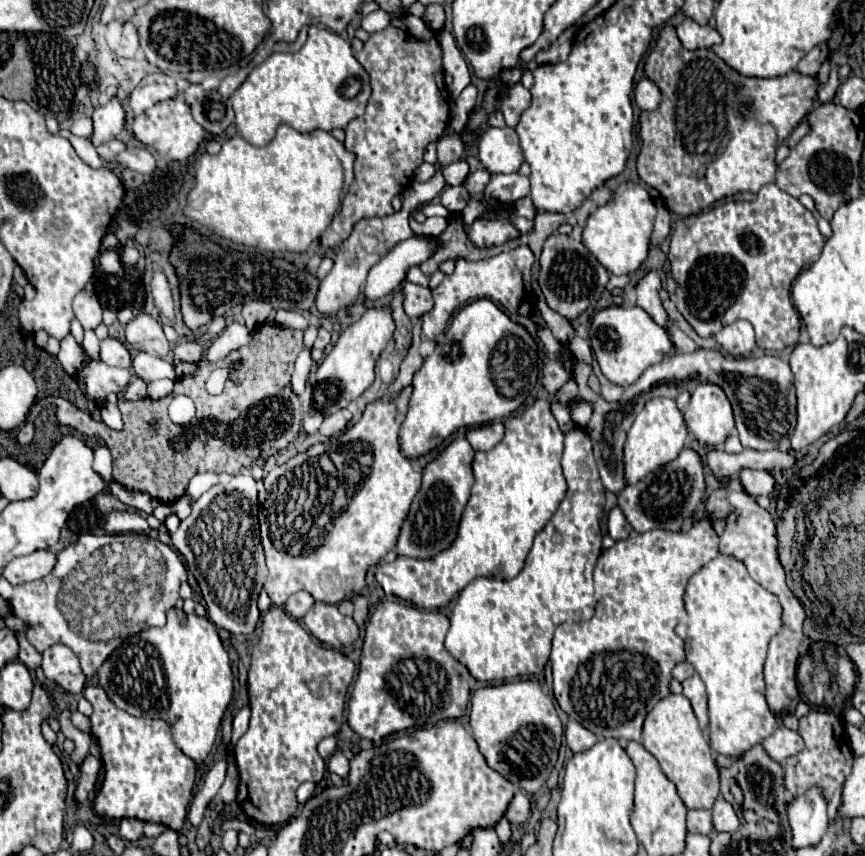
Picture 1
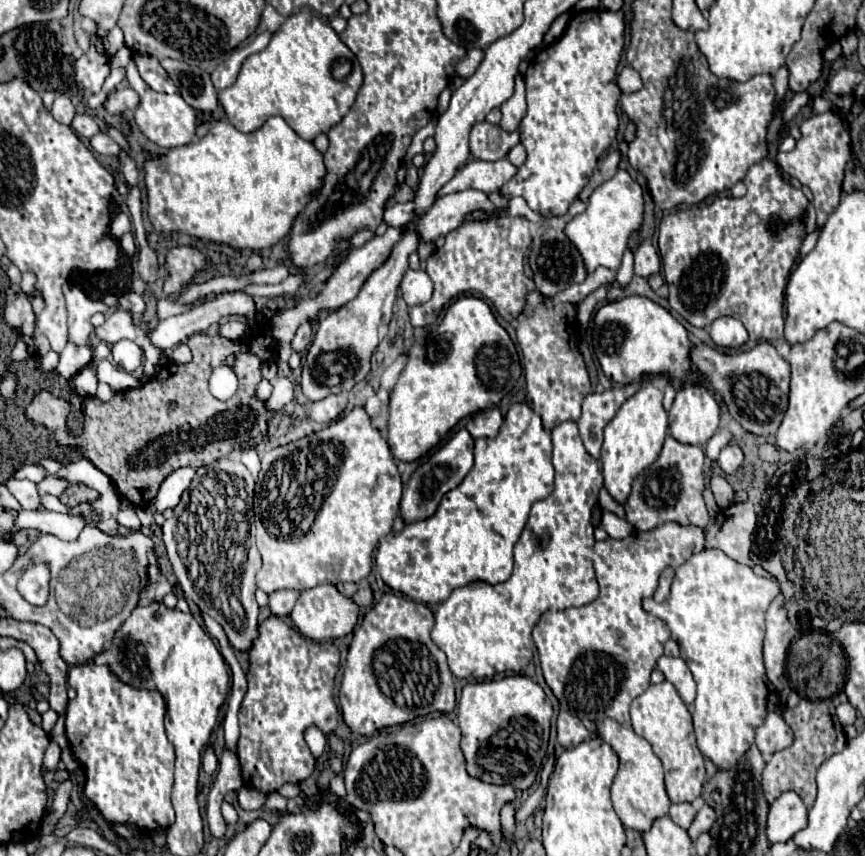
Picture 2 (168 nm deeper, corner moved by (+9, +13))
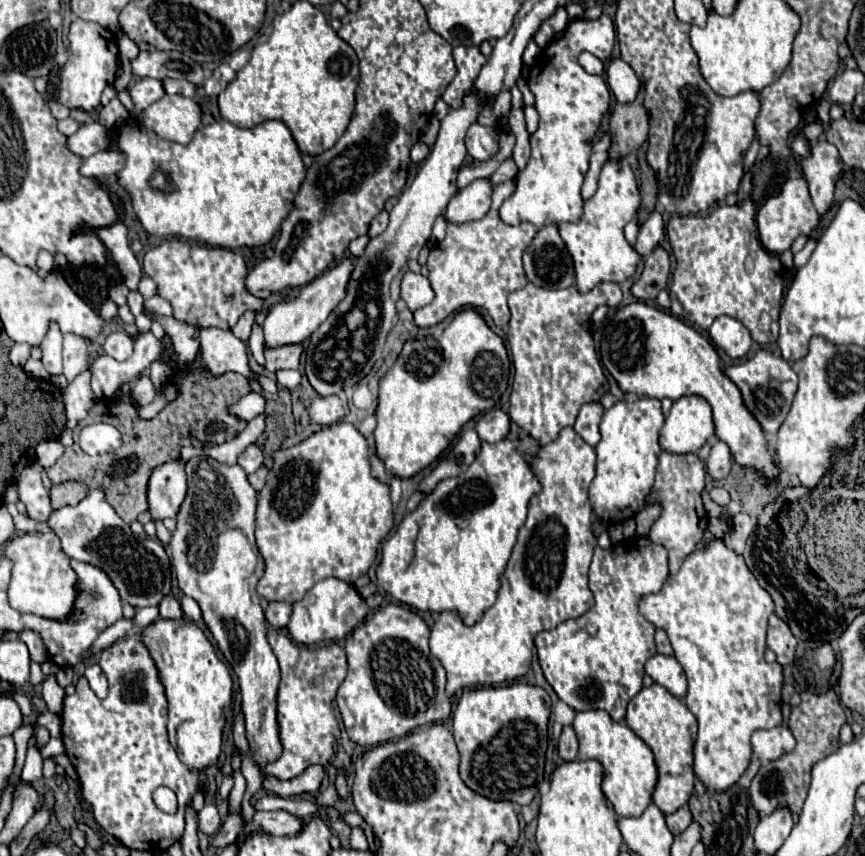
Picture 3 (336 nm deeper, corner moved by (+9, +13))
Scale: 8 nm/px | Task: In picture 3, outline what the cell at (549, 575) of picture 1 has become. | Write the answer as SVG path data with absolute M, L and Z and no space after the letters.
M566 427L556 441L542 445L532 455L530 467L542 491L530 499L528 519L500 577L496 603L472 627L460 623L454 613L440 613L432 625L430 651L446 669L448 697L464 687L500 685L526 675L532 663L534 637L566 619L578 619L592 607L588 563L598 543L590 529L593 511L588 501L588 485L594 479L594 465L594 447L584 443L572 427Z

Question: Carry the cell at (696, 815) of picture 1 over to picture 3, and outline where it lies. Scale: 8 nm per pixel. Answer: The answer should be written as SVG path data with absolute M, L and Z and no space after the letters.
M680 807L676 813L672 813L672 815L666 817L666 825L668 825L668 829L672 831L674 837L680 835L680 833L684 833L690 823L692 823L692 815L690 815L688 807Z

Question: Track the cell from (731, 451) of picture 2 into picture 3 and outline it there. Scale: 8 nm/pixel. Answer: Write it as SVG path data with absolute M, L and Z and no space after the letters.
M716 441L710 449L710 455L708 455L708 461L706 461L706 469L708 469L708 475L718 481L718 479L724 479L728 473L730 473L730 467L732 467L732 455L730 455L730 449L726 443L722 441Z

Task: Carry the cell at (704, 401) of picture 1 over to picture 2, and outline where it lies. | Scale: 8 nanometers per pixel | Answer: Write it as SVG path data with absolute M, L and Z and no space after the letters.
M684 383L670 409L670 433L680 443L706 445L720 425L720 405L702 383Z

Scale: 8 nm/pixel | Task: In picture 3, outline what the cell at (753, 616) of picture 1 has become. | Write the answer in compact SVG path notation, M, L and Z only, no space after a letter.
M712 539L706 547L698 547L692 555L688 555L688 559L682 563L680 571L676 575L670 575L660 593L658 595L646 595L640 599L640 613L644 615L646 621L650 621L654 627L658 629L664 629L668 639L670 639L670 645L674 649L674 657L678 659L678 663L684 667L684 673L686 673L686 679L688 679L688 693L686 693L686 705L688 709L696 715L698 719L698 735L696 735L696 741L694 741L694 775L706 785L706 789L712 789L716 793L726 793L740 777L742 773L748 769L750 765L750 735L756 731L756 729L772 729L776 725L782 723L782 699L780 699L780 689L782 689L782 683L784 683L784 673L782 673L782 665L780 663L768 663L764 659L764 647L766 647L766 623L768 623L768 617L770 613L774 611L774 605L772 605L772 597L758 585L756 577L752 575L752 571L746 567L744 563L744 557L734 553L732 549L728 549L720 539Z

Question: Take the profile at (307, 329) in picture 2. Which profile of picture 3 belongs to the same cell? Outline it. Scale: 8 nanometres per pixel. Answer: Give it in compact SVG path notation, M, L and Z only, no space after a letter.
M302 345L278 347L278 349L272 349L272 351L264 351L264 355L266 355L266 369L270 373L274 373L278 369L298 369Z

